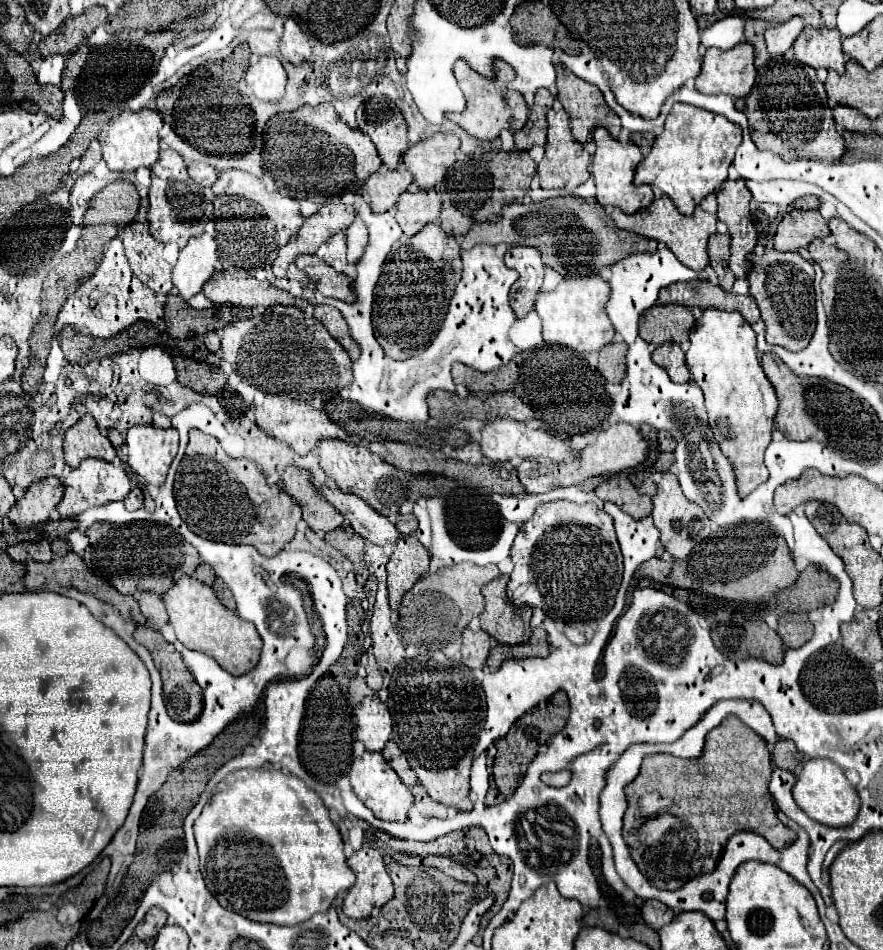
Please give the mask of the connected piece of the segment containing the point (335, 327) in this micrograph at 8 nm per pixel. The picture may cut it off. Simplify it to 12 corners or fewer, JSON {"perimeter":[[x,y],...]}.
{"perimeter":[[315,305],[315,319],[357,359],[359,343],[335,307]]}

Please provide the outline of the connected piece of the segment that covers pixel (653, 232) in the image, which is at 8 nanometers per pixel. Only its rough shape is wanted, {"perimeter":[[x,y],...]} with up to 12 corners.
{"perimeter":[[667,195],[645,211],[613,209],[619,229],[667,245],[685,267],[709,265],[717,217],[685,217]]}

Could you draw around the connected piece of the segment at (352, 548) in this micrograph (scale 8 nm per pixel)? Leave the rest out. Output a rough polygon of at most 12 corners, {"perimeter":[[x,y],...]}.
{"perimeter":[[349,527],[325,535],[325,541],[353,563],[357,583],[369,571],[363,561],[363,539]]}

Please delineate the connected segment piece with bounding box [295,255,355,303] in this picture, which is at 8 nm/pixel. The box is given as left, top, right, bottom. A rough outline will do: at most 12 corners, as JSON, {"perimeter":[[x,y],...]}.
{"perimeter":[[299,255],[295,265],[321,295],[355,301],[349,279],[317,255]]}

